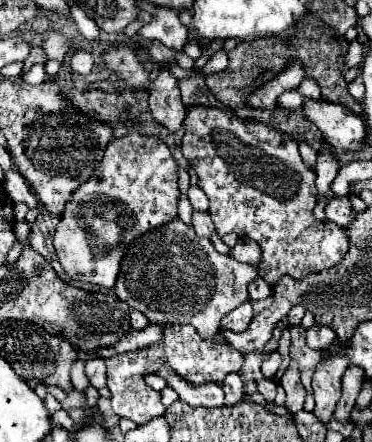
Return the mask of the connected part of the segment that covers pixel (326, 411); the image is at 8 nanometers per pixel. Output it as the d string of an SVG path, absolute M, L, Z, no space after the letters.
M333 356L323 360L313 374L313 394L315 394L315 416L327 424L333 418L337 400L341 398L341 376L347 370L349 360L343 356Z

